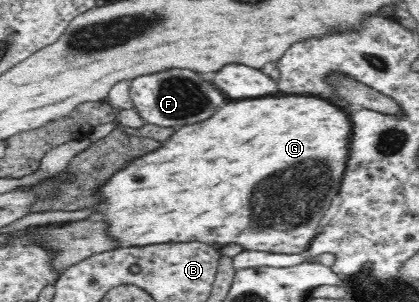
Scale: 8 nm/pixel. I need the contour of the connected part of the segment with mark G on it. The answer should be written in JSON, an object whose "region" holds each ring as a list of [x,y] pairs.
{"region":[[[285,95],[285,97],[259,97],[228,102],[213,114],[211,119],[202,123],[195,123],[181,127],[159,146],[159,149],[145,153],[127,161],[121,169],[95,189],[97,203],[91,208],[97,210],[98,219],[105,222],[105,234],[111,240],[117,240],[121,247],[145,247],[153,244],[187,243],[198,241],[210,246],[222,247],[237,244],[243,250],[260,251],[297,255],[310,247],[312,241],[319,235],[319,221],[323,219],[325,211],[331,207],[331,201],[338,194],[341,180],[345,173],[347,157],[349,155],[349,141],[351,141],[351,121],[343,108],[335,107],[317,97],[299,97],[299,95]]]}

